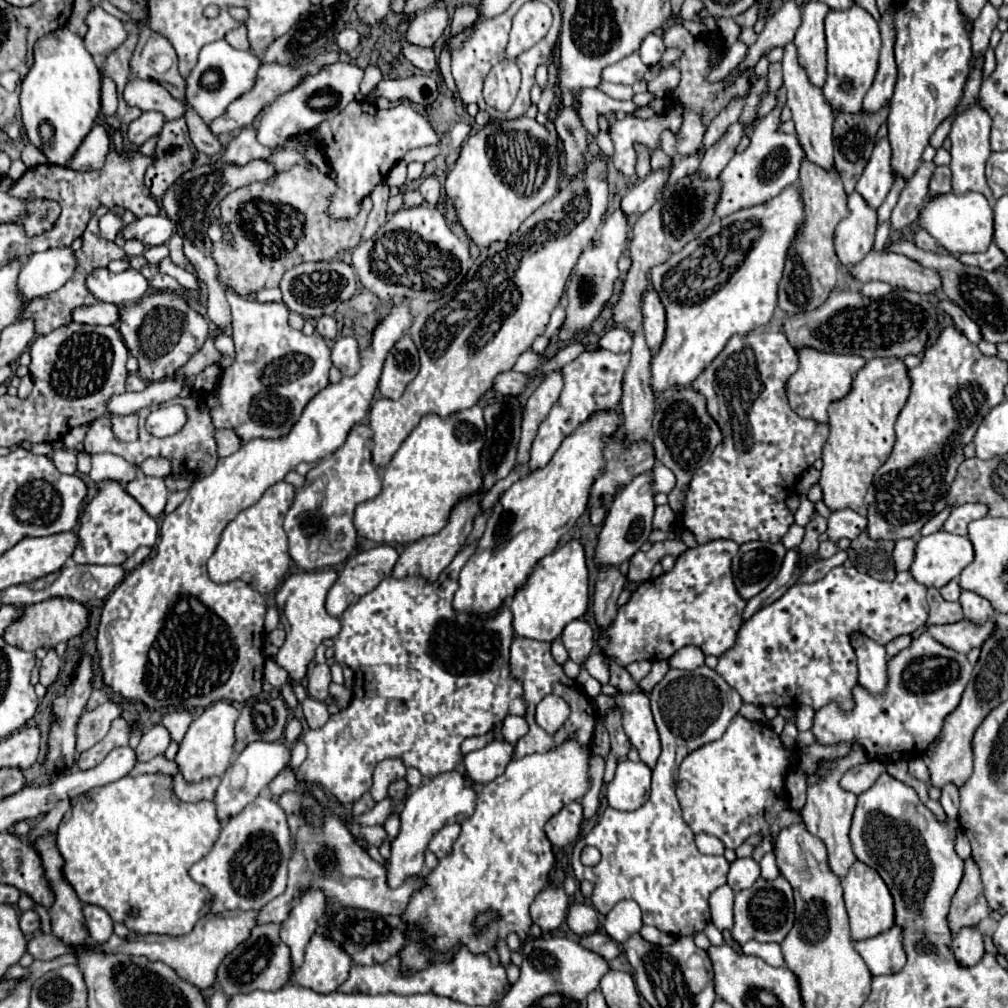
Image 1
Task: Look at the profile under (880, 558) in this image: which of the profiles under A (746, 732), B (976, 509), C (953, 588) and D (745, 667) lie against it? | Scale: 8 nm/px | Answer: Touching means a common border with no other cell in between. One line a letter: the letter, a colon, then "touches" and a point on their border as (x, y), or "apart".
A: apart
B: apart
C: apart
D: touches (872, 576)

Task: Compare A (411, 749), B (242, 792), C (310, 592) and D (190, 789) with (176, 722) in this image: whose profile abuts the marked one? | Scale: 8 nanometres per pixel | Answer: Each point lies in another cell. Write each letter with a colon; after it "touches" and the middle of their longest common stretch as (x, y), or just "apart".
A: apart
B: apart
C: apart
D: apart

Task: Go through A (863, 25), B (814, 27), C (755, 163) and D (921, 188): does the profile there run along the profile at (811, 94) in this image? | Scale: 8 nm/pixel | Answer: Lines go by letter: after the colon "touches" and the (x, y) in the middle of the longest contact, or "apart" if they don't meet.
A: touches (826, 99)
B: touches (804, 67)
C: touches (800, 144)
D: apart

